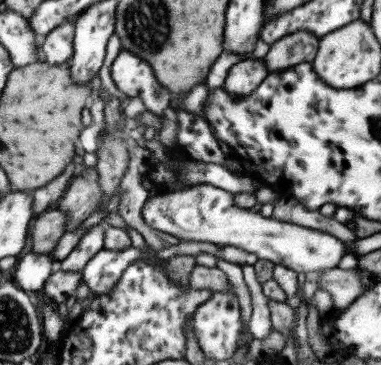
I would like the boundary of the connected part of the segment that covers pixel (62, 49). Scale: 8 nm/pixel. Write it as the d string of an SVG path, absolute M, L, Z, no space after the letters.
M64 22L53 29L42 41L43 60L52 65L72 59L75 49L75 22Z

